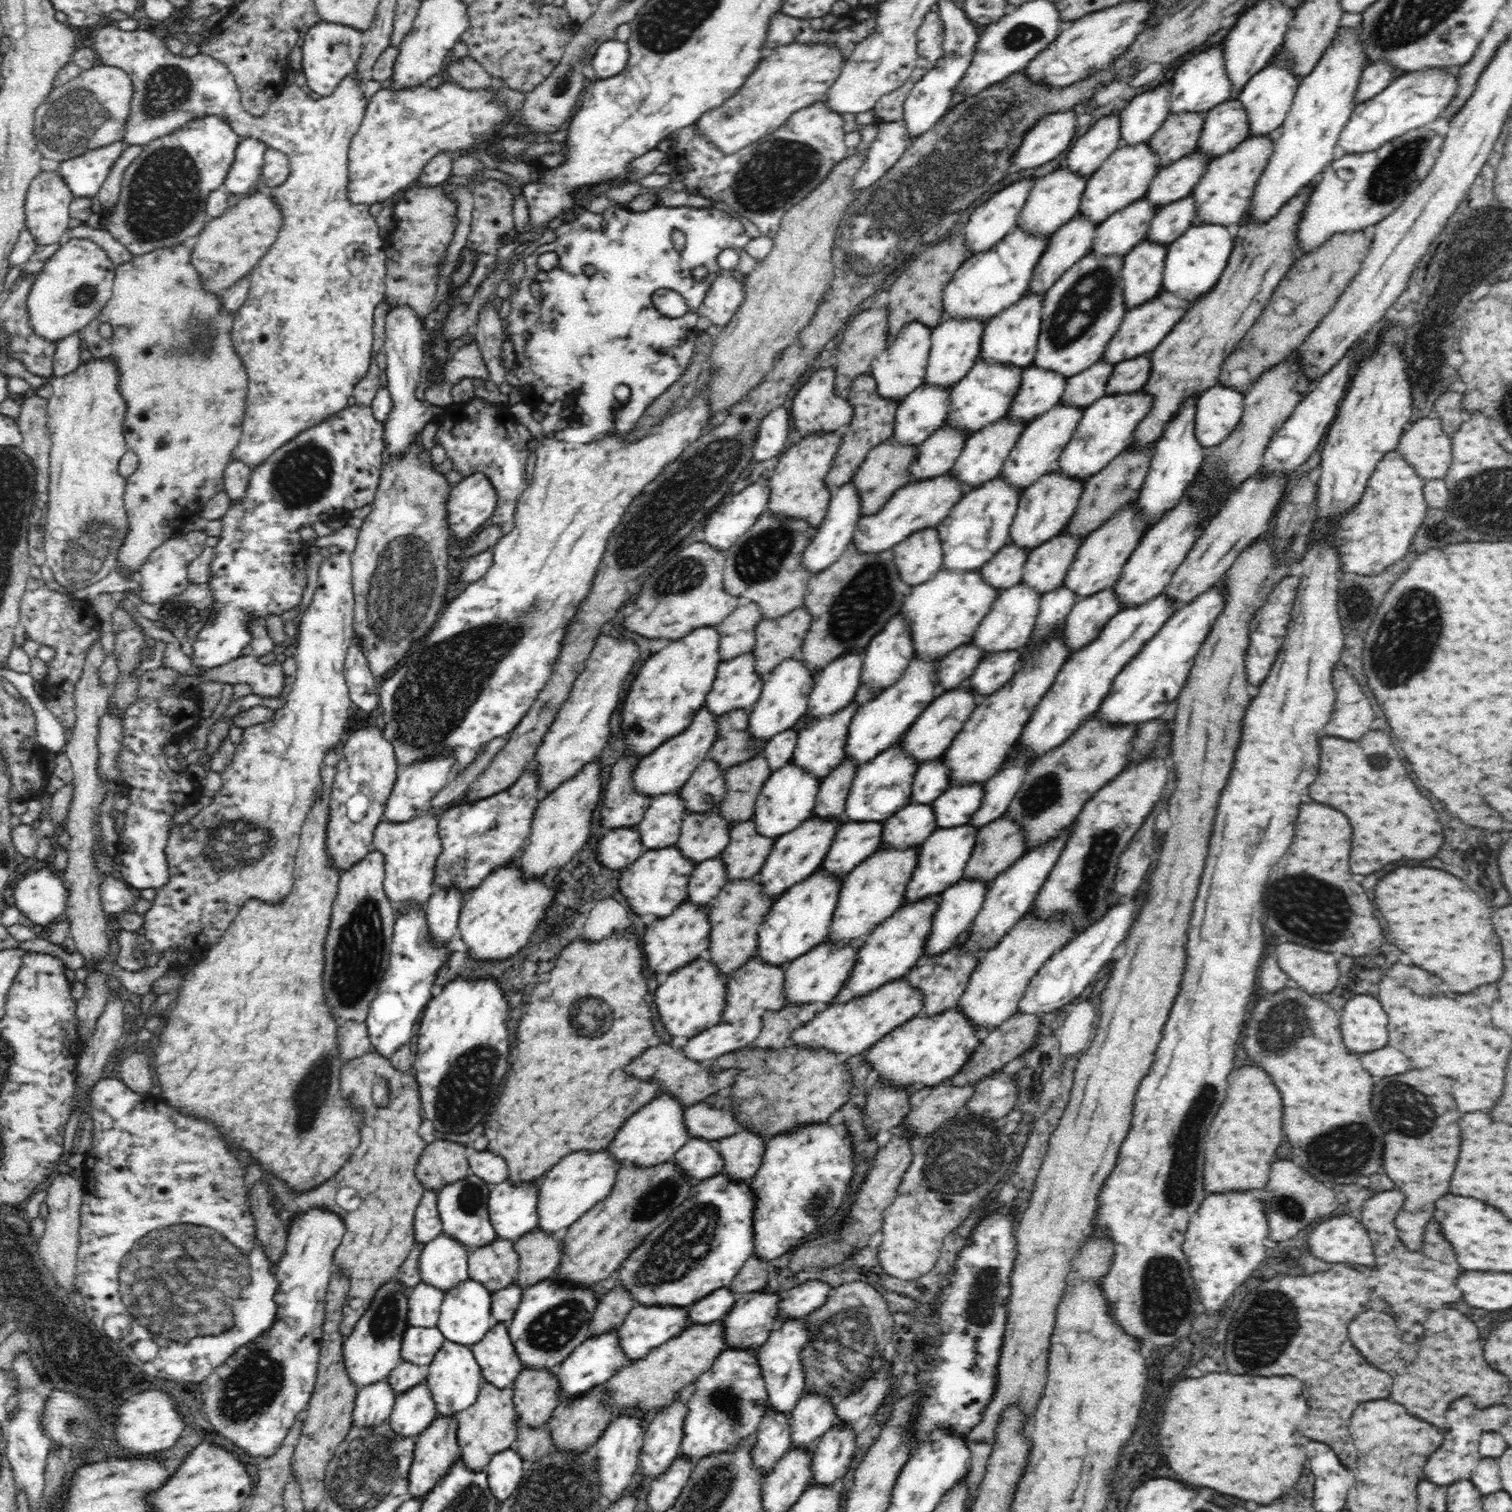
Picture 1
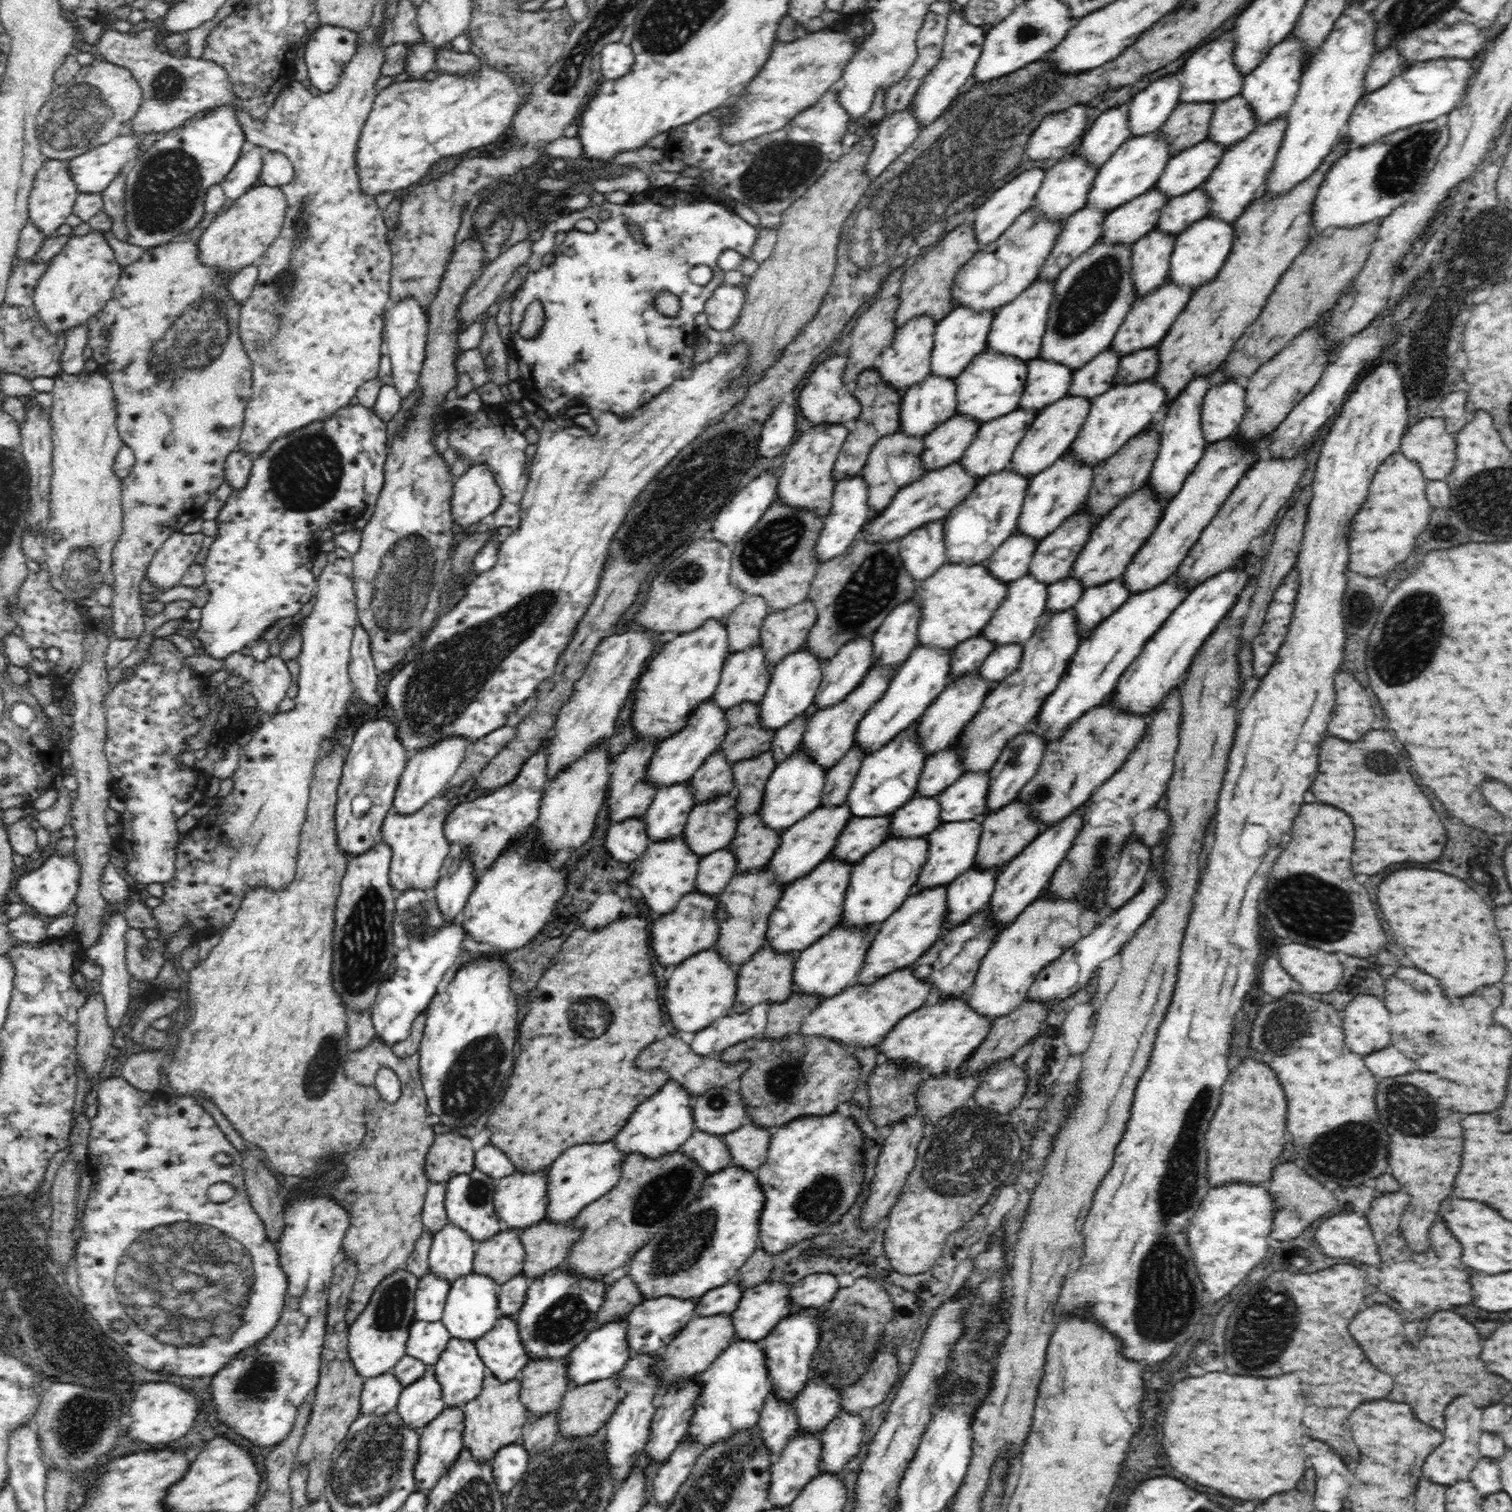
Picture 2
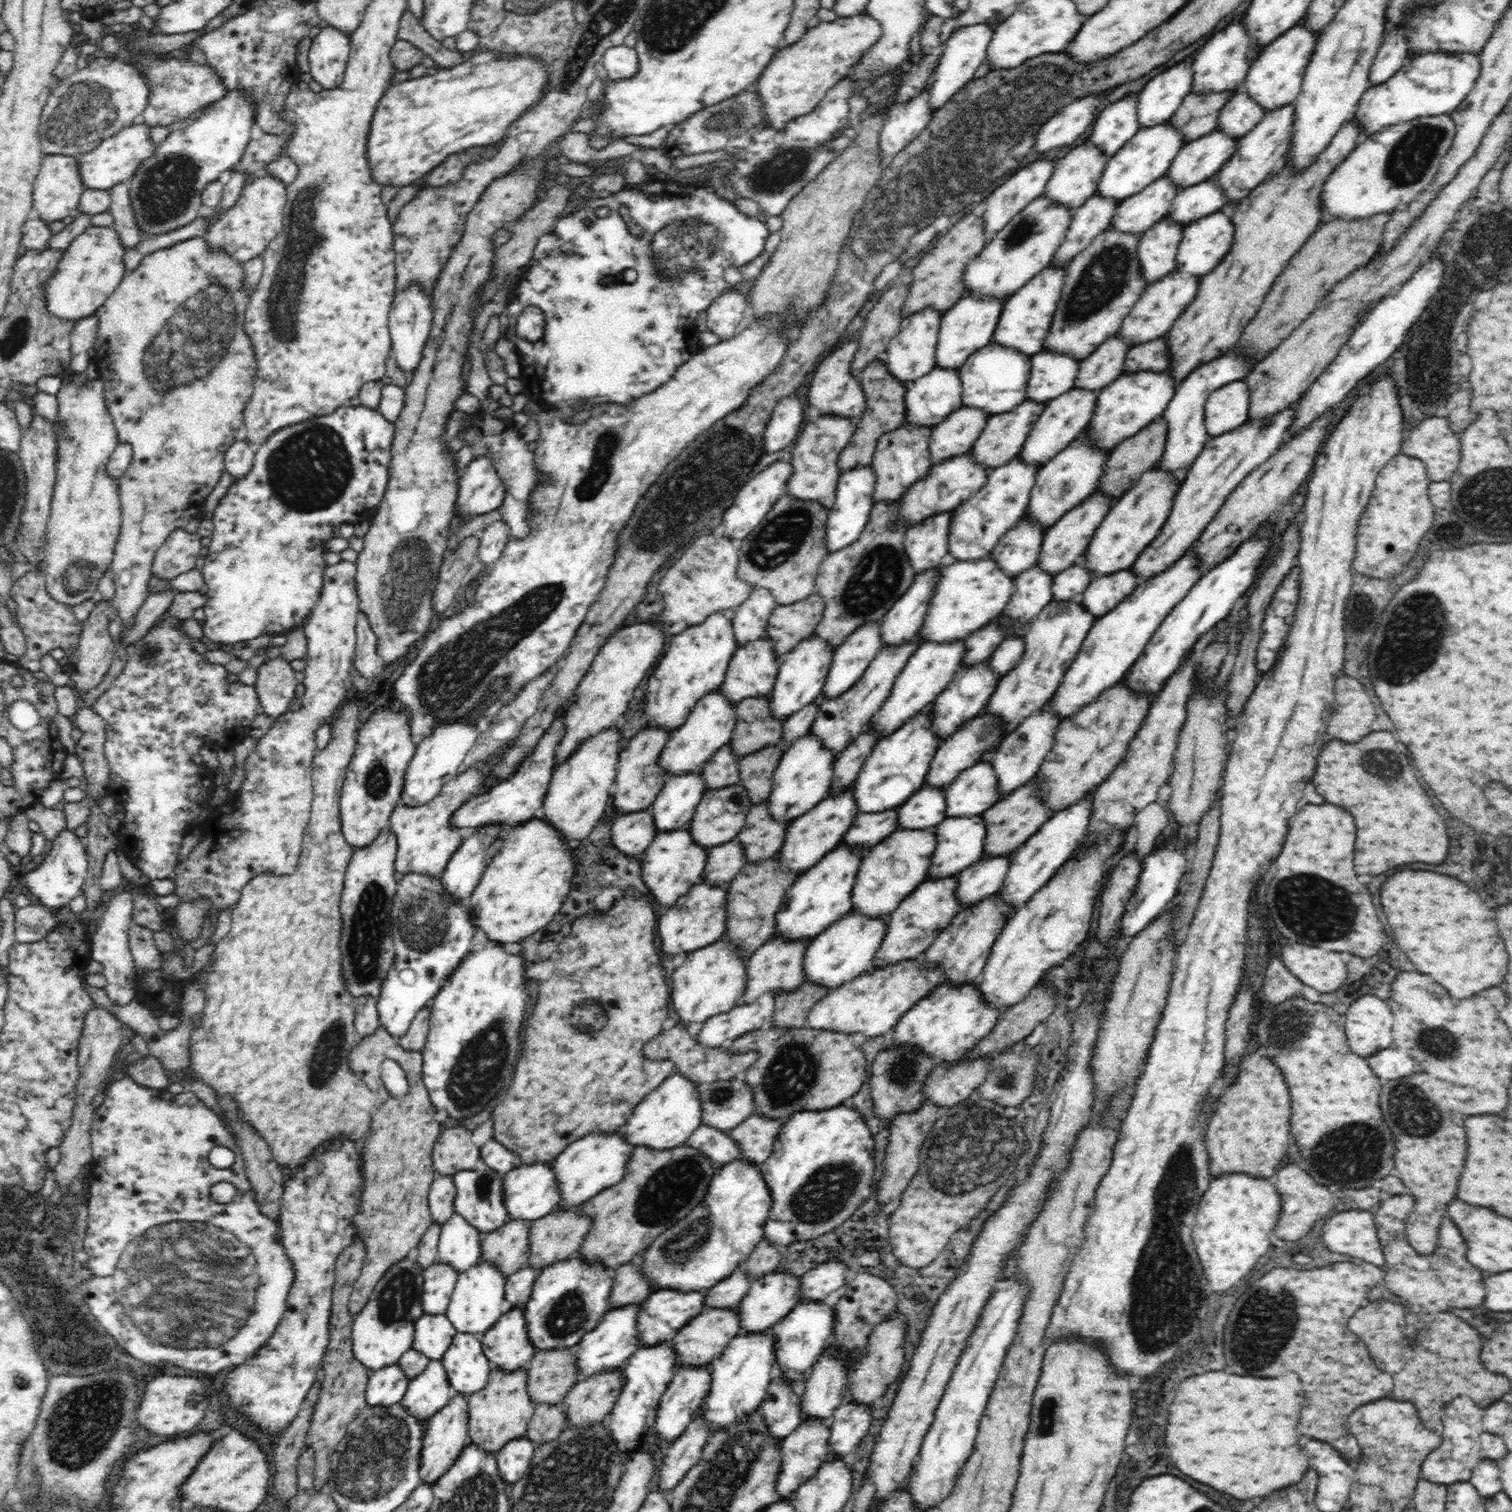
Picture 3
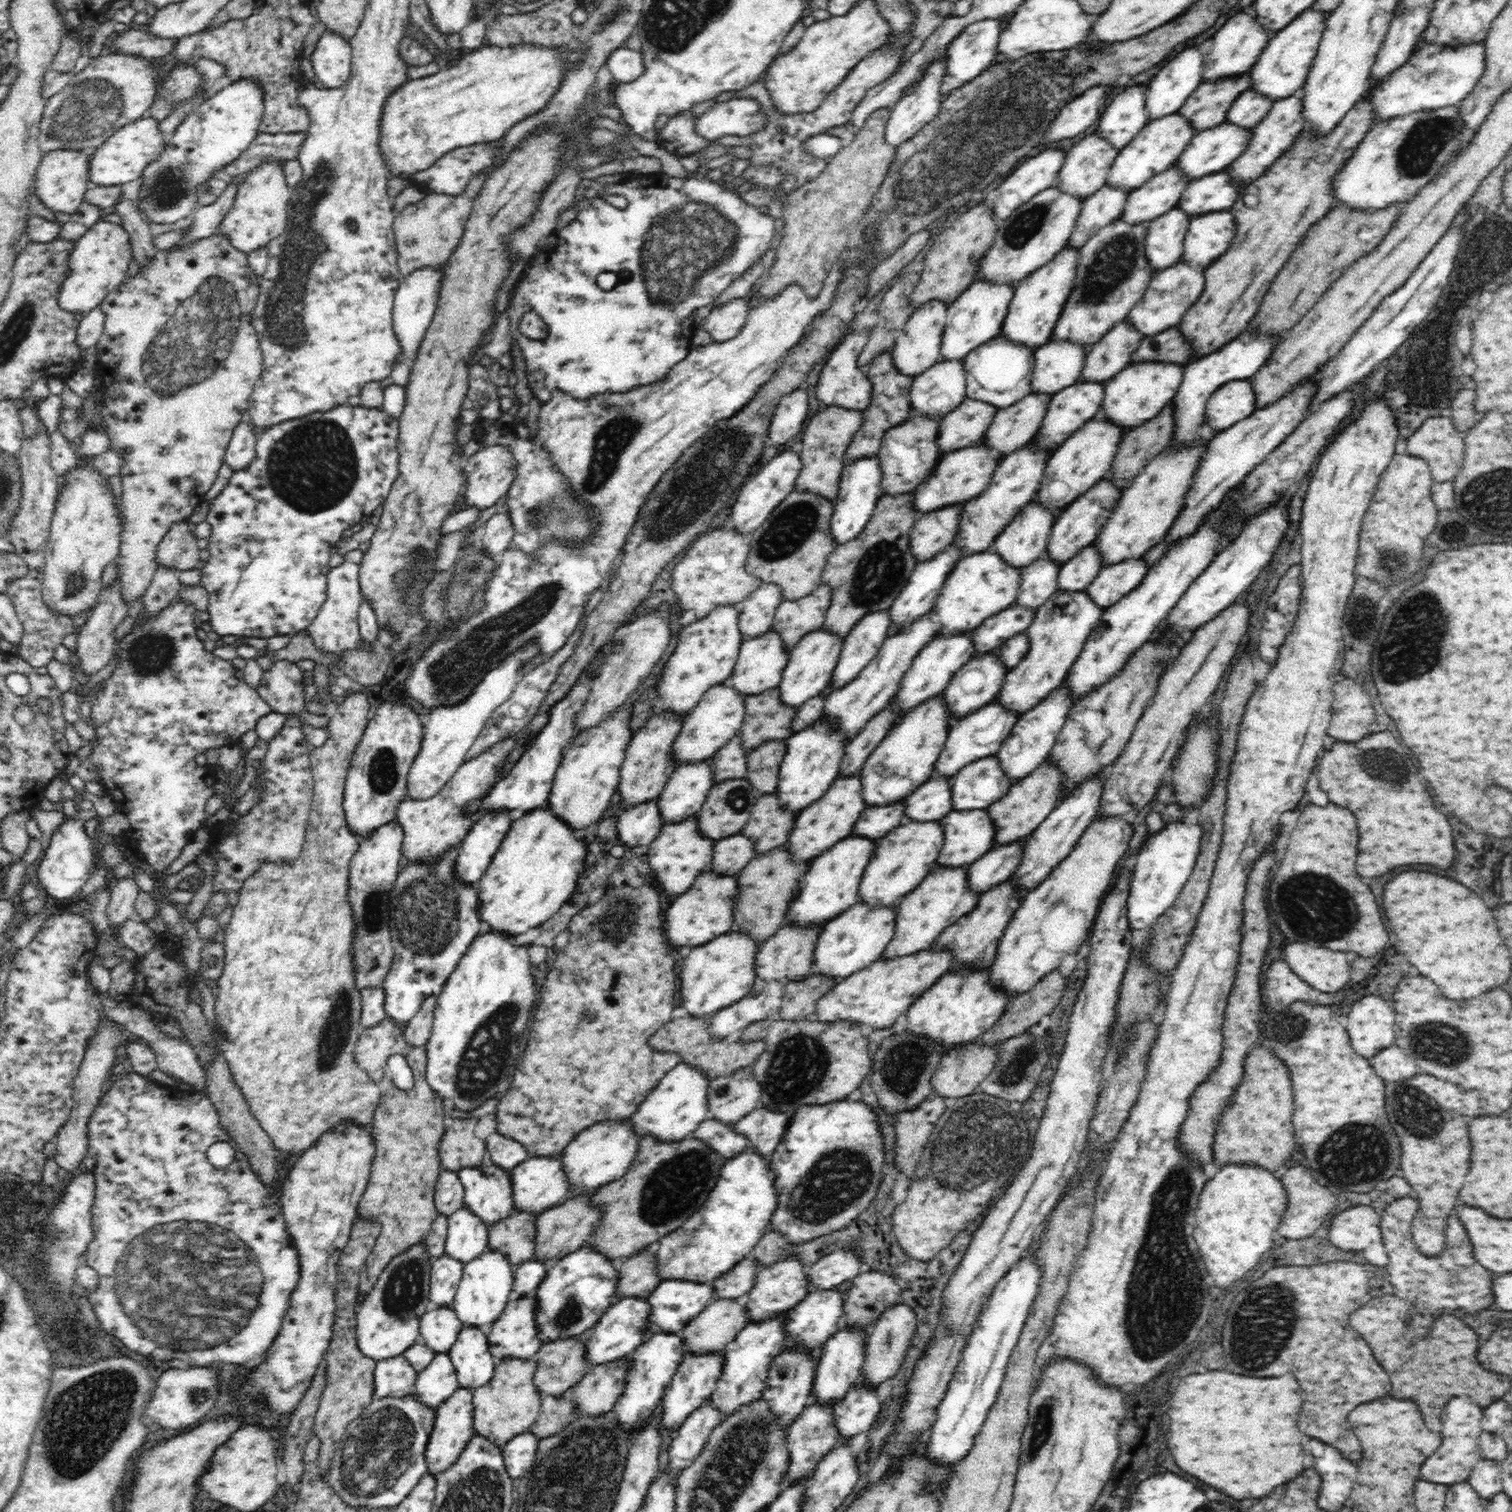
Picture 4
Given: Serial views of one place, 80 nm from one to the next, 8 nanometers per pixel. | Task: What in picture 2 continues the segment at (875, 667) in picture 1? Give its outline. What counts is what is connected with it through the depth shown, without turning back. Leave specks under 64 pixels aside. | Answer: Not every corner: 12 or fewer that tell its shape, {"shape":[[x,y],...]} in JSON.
{"shape":[[915,595],[871,636],[873,662],[897,672],[919,644]]}

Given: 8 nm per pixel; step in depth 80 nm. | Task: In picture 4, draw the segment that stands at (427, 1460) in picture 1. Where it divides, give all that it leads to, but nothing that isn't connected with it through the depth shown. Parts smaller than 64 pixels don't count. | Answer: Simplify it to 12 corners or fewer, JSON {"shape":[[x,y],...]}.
{"shape":[[459,1387],[435,1410],[430,1475],[456,1463],[475,1436],[472,1390]]}

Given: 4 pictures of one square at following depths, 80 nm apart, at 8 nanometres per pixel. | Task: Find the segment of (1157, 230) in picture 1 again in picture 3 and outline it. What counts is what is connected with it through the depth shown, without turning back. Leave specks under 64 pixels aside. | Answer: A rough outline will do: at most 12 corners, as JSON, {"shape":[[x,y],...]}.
{"shape":[[1215,177],[1182,188],[1166,217],[1187,225],[1228,204]]}

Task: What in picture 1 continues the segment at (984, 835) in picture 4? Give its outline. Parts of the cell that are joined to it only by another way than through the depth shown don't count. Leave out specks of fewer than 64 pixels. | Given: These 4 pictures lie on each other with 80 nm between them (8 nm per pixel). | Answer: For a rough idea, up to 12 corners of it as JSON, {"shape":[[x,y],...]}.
{"shape":[[937,828],[920,845],[903,904],[963,878],[979,829]]}

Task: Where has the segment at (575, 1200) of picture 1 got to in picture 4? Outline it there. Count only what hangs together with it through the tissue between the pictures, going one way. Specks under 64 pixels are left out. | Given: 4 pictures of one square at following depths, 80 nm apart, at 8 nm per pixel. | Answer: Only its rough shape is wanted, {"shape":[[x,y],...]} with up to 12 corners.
{"shape":[[604,1122],[562,1152],[570,1197],[622,1178],[634,1122]]}

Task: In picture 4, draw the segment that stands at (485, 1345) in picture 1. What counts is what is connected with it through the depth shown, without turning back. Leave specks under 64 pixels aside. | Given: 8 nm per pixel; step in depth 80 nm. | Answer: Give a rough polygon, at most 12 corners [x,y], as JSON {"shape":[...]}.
{"shape":[[536,1295],[510,1298],[487,1328],[493,1358],[530,1358],[539,1338]]}

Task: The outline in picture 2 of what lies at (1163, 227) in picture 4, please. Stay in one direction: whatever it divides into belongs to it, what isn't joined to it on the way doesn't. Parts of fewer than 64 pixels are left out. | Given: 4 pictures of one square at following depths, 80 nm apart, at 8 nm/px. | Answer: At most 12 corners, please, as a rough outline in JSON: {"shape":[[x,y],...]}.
{"shape":[[1152,229],[1131,248],[1142,297],[1169,280],[1176,234]]}

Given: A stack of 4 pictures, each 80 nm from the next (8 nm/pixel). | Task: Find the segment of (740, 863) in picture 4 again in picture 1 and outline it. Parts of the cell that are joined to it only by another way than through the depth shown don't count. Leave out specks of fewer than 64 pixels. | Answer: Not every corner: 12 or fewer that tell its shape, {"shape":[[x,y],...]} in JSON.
{"shape":[[719,856],[692,871],[686,899],[709,905],[727,882]]}

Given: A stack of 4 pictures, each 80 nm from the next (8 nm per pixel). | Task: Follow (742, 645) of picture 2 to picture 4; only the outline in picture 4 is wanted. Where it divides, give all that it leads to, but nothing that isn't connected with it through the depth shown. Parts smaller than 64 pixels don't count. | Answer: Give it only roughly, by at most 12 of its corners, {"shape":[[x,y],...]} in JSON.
{"shape":[[764,582],[739,605],[744,640],[766,634],[784,601]]}

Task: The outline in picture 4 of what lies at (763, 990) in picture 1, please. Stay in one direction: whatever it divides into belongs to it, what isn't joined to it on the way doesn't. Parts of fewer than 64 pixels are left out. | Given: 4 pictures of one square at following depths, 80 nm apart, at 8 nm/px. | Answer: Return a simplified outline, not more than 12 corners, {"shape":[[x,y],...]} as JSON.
{"shape":[[785,923],[760,945],[754,990],[812,975],[822,926]]}

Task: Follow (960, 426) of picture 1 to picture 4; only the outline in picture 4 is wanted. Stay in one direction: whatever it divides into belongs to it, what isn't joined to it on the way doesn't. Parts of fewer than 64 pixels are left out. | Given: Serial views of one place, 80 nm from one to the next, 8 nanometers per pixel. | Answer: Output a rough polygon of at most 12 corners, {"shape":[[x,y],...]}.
{"shape":[[1003,335],[962,360],[965,398],[998,409],[1032,392],[1031,347]]}

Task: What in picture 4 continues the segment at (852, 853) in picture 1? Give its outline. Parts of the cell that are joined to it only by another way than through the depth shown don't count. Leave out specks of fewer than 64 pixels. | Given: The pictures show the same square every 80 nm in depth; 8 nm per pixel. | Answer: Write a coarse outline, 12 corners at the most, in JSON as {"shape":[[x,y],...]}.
{"shape":[[904,801],[867,806],[851,835],[877,840],[905,821]]}

